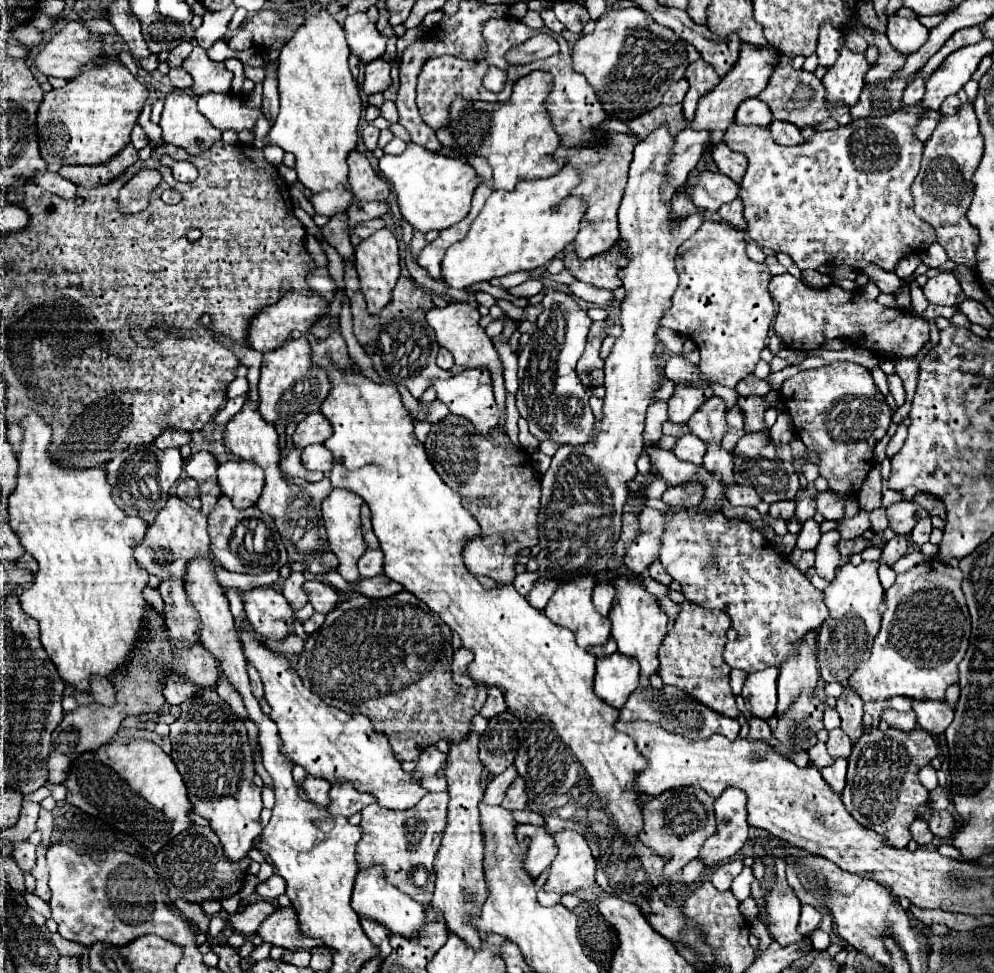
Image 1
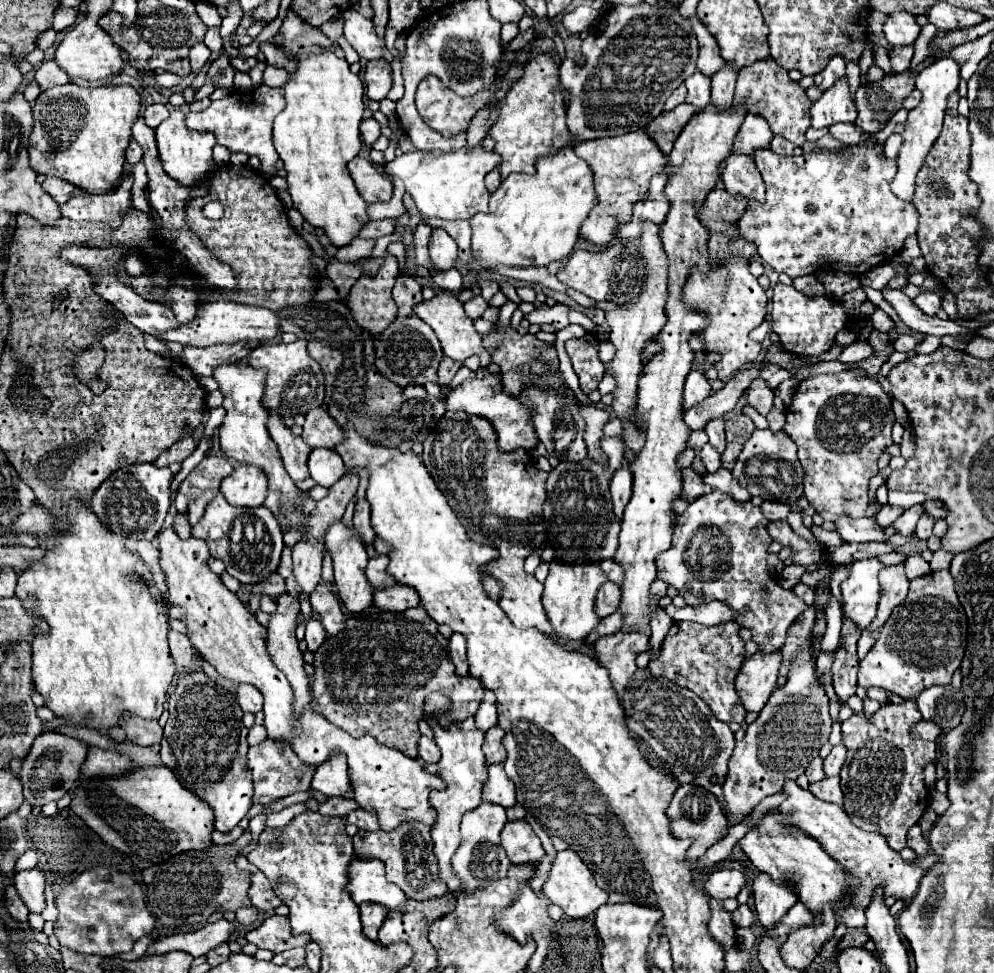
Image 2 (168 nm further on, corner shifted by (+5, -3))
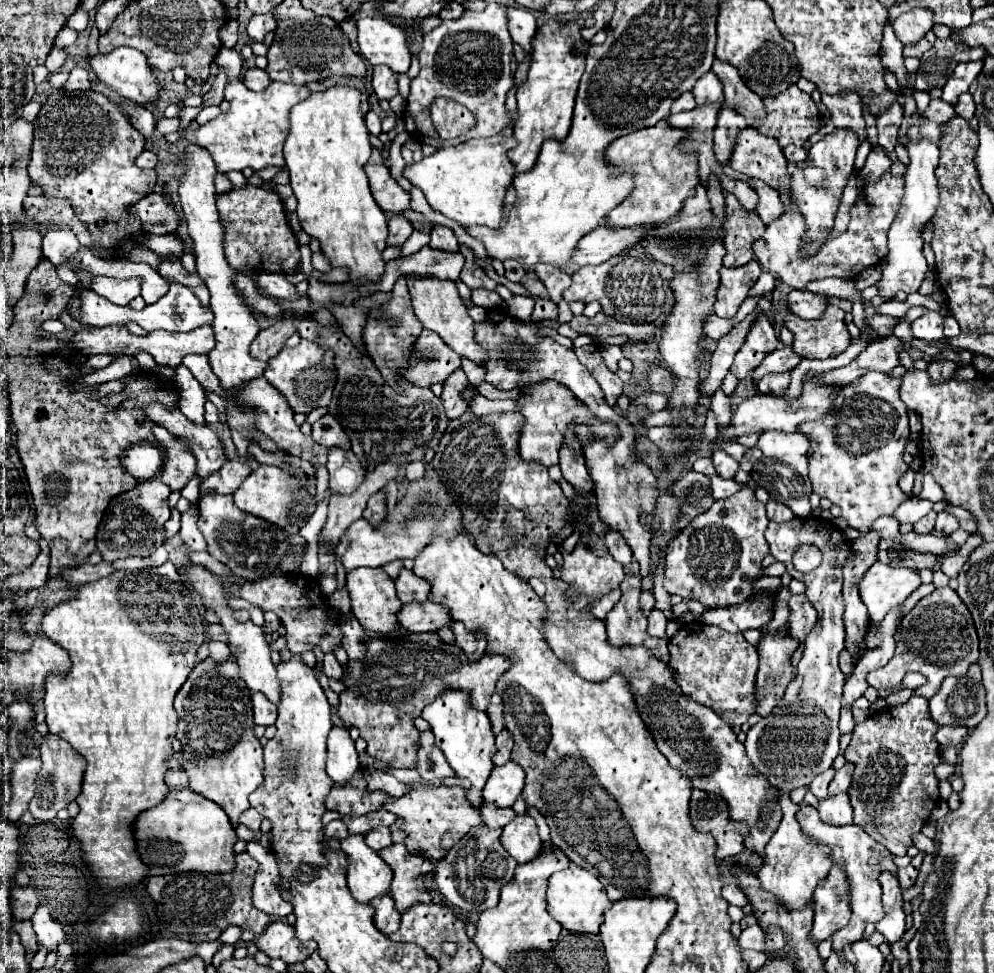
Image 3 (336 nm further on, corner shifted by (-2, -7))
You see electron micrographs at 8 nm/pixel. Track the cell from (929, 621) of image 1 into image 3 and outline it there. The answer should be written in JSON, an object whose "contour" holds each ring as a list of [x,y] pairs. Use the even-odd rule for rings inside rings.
{"contour":[[[944,586],[922,598],[910,614],[902,620],[902,640],[896,644],[894,658],[880,670],[868,674],[868,684],[876,690],[898,688],[906,672],[920,672],[926,684],[918,688],[918,694],[932,698],[946,676],[966,676],[968,666],[978,660],[978,636],[970,610],[960,596]]]}

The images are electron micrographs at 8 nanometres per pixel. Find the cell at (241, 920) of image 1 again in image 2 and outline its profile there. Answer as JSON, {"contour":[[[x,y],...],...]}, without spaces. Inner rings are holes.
{"contour":[[[221,918],[215,924],[207,924],[195,932],[159,938],[153,946],[149,946],[149,950],[153,954],[161,954],[161,952],[169,952],[169,950],[185,950],[191,956],[205,956],[209,950],[227,942],[229,936],[235,932],[235,926],[237,926],[237,922],[229,922],[229,920]]]}

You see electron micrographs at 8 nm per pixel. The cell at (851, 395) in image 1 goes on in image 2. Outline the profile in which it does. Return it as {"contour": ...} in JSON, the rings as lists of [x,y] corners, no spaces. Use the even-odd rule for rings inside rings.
{"contour":[[[839,372],[839,374],[819,374],[799,382],[793,400],[787,408],[787,424],[785,432],[797,444],[797,456],[805,470],[805,498],[809,504],[821,514],[823,520],[831,522],[841,514],[849,514],[853,518],[873,516],[879,506],[869,498],[867,486],[869,478],[879,472],[877,458],[883,454],[885,446],[893,444],[891,440],[891,426],[895,422],[891,410],[891,398],[883,392],[881,384],[865,378],[855,376],[853,372]]]}

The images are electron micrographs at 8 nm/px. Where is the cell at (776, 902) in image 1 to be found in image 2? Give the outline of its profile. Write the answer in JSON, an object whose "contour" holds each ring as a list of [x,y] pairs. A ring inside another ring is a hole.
{"contour":[[[761,874],[755,878],[753,898],[757,918],[765,930],[773,930],[789,912],[789,908],[797,904],[797,896],[793,896],[793,892],[785,888],[785,884],[771,882],[769,874]]]}

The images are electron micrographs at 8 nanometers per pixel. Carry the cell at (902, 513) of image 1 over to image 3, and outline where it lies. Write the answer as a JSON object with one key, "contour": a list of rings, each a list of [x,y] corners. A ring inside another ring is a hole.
{"contour":[[[932,510],[930,514],[926,514],[924,518],[920,518],[916,524],[914,524],[914,532],[916,534],[930,534],[934,530],[934,522],[936,522],[936,512]]]}

